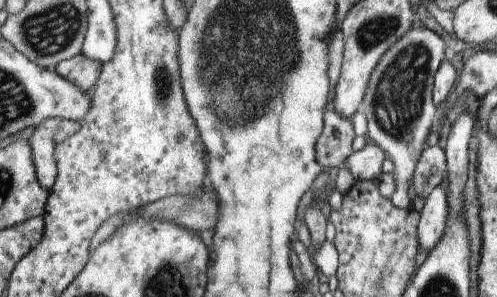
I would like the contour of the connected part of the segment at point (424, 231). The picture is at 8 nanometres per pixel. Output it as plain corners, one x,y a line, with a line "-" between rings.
444,181
438,184
423,201
416,226
416,239
417,245
429,255
429,251
437,245
437,239
441,239
447,221
448,206

